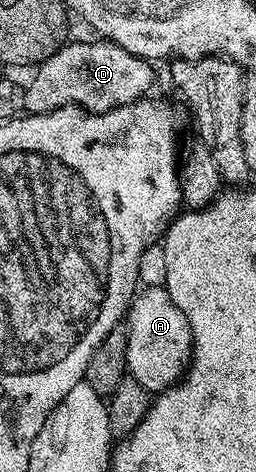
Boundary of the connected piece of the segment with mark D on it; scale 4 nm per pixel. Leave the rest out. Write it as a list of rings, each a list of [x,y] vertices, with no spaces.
[[[103,38],[93,39],[93,44],[90,41],[84,40],[81,44],[72,44],[73,42],[65,43],[63,48],[59,48],[54,54],[50,54],[50,58],[46,58],[41,62],[40,65],[35,69],[36,72],[32,76],[32,81],[27,81],[25,90],[24,90],[24,112],[28,114],[35,114],[37,112],[53,112],[59,108],[67,108],[69,106],[75,106],[77,108],[84,109],[85,112],[108,112],[112,108],[117,108],[123,104],[132,104],[133,101],[139,100],[141,98],[147,97],[148,92],[152,88],[152,68],[153,65],[147,60],[143,60],[141,56],[135,56],[130,54],[126,50],[122,50],[122,46],[113,44],[112,41],[106,40]]]

